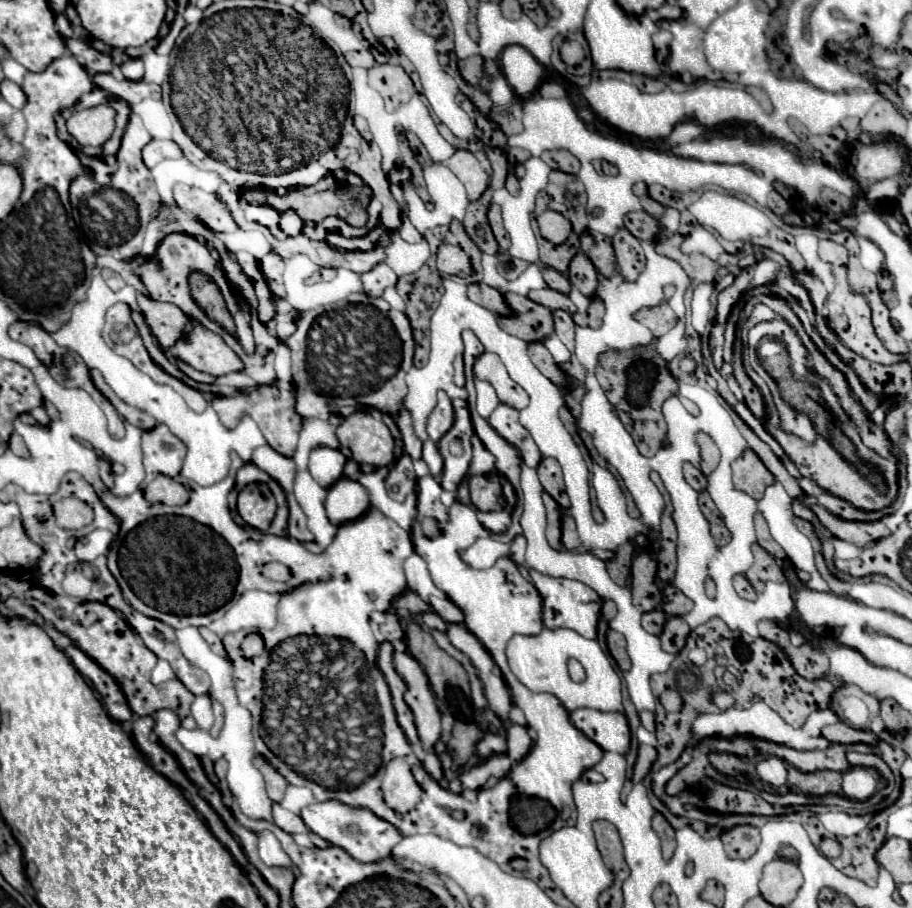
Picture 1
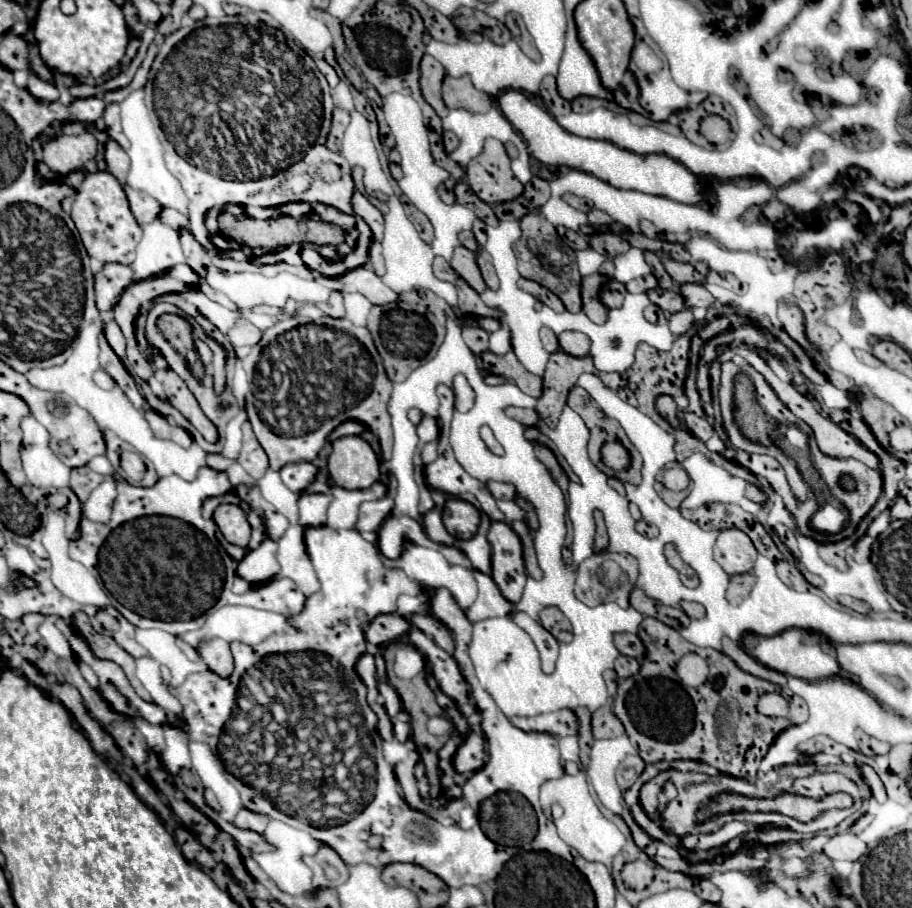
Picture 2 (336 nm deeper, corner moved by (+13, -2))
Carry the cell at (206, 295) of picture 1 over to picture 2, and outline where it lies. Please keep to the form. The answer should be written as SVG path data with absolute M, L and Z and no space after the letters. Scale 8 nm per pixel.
M166 313L158 319L158 329L174 345L174 349L186 359L186 363L188 363L190 371L194 373L194 377L200 379L204 375L204 363L200 361L200 355L196 353L196 347L194 347L192 325L180 315Z

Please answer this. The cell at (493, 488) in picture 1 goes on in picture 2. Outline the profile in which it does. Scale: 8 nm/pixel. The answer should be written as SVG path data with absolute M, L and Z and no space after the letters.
M450 499L444 505L444 525L456 539L468 539L478 531L480 511L462 499Z

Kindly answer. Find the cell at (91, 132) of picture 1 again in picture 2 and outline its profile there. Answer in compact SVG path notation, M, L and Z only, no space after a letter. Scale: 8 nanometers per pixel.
M90 131L80 135L58 135L44 145L44 163L62 175L68 175L94 159L96 145L98 141Z

